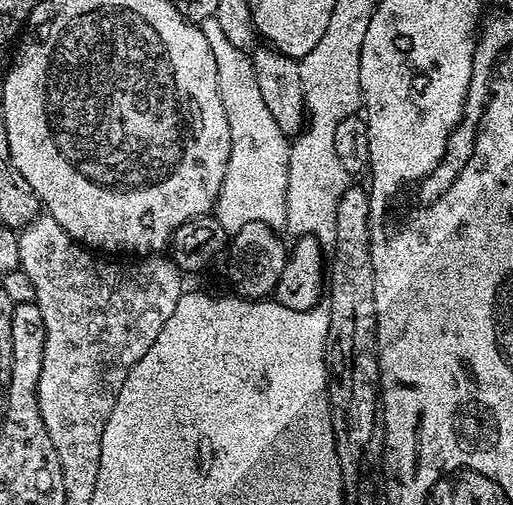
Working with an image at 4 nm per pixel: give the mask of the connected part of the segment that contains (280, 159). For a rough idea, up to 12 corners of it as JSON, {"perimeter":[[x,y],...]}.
{"perimeter":[[215,16],[200,28],[229,120],[213,214],[231,236],[284,229],[289,138],[250,55]]}

